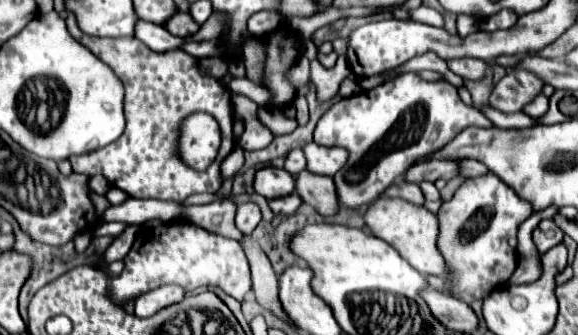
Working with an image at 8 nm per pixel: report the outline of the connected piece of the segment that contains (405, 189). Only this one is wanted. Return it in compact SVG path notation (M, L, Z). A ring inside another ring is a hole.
M391 184L391 188L387 188L387 192L383 192L383 196L403 198L403 200L407 200L411 204L417 204L417 206L421 206L425 202L419 186L415 186L415 184Z

